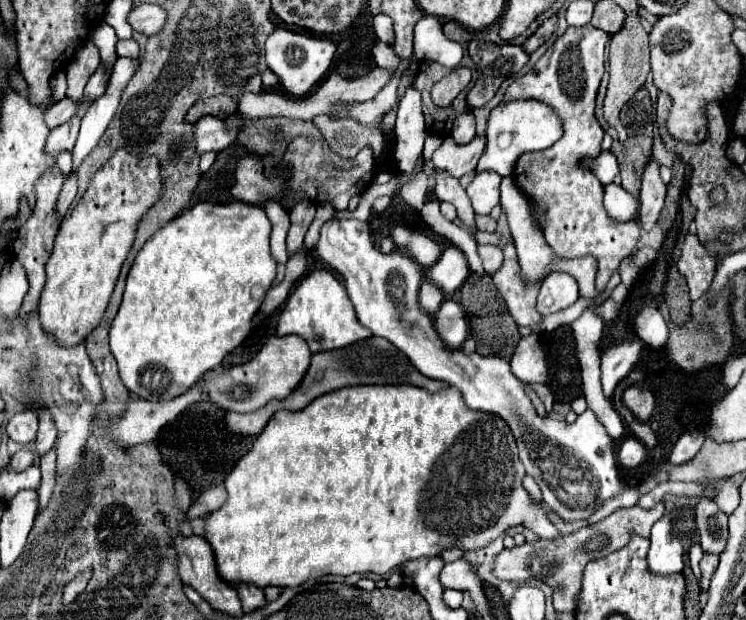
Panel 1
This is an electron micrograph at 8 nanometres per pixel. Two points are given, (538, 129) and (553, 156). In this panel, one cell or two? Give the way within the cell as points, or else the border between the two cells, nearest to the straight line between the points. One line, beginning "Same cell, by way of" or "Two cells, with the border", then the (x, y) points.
Two cells, with the border (540, 102), (554, 110), (555, 116), (558, 116), (562, 122), (563, 133), (551, 147), (543, 151), (524, 153), (522, 156)

